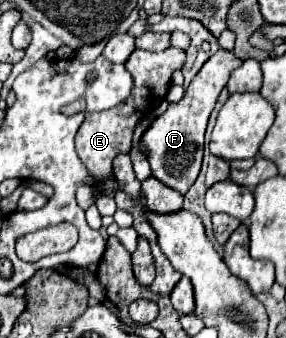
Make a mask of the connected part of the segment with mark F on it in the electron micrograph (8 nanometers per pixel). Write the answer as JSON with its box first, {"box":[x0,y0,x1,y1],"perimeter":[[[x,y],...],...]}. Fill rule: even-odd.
{"box":[142,50,242,194],"perimeter":[[[218,50],[194,76],[192,84],[188,86],[184,98],[178,104],[170,104],[168,110],[152,122],[152,126],[144,132],[142,140],[150,148],[150,168],[154,178],[158,178],[168,188],[178,190],[180,194],[186,194],[188,188],[196,182],[200,166],[202,166],[202,152],[204,152],[204,130],[208,124],[208,116],[214,110],[214,104],[226,86],[232,70],[236,70],[242,64],[240,58],[234,56],[234,52]]]}

